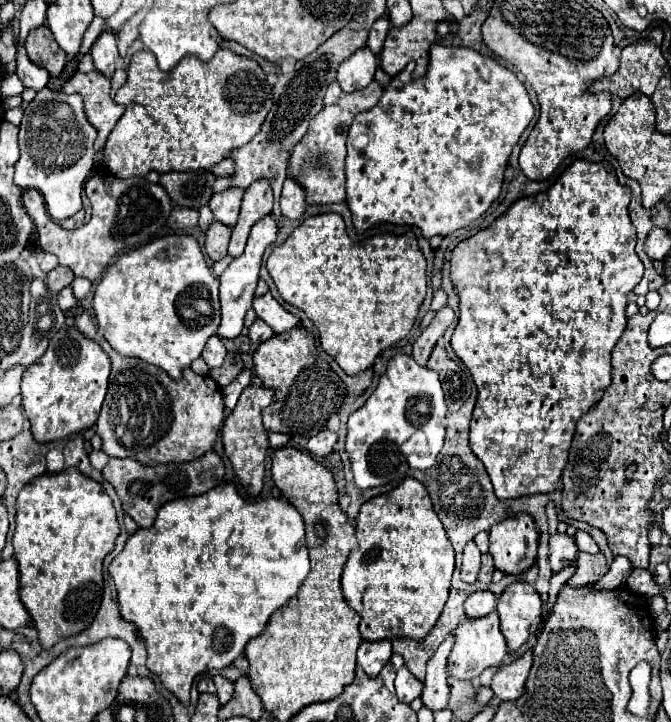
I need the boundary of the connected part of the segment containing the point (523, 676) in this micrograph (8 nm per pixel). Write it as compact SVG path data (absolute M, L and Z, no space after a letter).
M527 650L523 656L519 656L511 664L499 666L499 670L491 680L491 688L501 702L515 700L523 694L523 688L531 670L531 658L533 658L533 652Z

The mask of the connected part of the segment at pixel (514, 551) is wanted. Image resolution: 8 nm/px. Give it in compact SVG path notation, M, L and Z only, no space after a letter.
M529 514L501 520L489 530L489 554L503 574L521 574L537 560L539 532Z

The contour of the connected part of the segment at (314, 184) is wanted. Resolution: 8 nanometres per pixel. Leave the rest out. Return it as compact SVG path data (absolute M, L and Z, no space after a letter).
M371 82L363 90L355 90L351 94L341 94L339 100L331 106L325 106L309 124L309 132L305 138L293 148L289 158L287 172L299 180L307 190L307 204L335 204L345 202L345 142L351 120L359 112L371 110L383 94L383 88L377 82Z

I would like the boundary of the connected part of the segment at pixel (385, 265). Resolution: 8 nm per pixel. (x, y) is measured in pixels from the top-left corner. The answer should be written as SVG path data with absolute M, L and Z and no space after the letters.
M335 212L311 216L295 228L281 246L273 248L267 260L267 270L283 300L307 314L319 332L321 348L335 358L349 376L357 376L367 370L385 348L409 334L427 288L427 266L413 232L401 236L383 232L361 242L353 242L345 232L343 218Z

